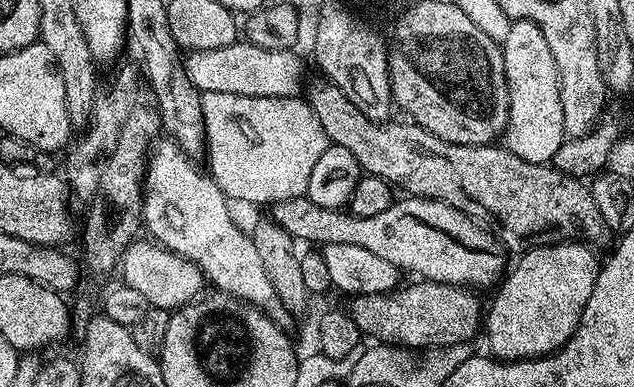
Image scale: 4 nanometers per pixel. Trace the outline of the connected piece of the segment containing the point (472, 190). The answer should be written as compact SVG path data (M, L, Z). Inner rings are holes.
M325 80L314 82L311 86L309 83L304 98L316 112L316 120L320 120L320 128L324 128L327 139L348 148L348 152L356 156L358 165L367 175L380 177L395 187L403 186L407 195L434 198L456 208L485 227L507 251L525 252L534 246L567 240L599 244L606 237L611 237L612 231L604 224L604 216L600 216L596 200L592 200L589 185L583 179L560 172L553 164L520 160L520 156L516 156L502 144L465 146L445 142L432 136L432 132L428 132L423 126L416 126L409 120L387 120L376 124L368 120L368 116L364 116L364 112L360 112L348 100L348 96L344 96L344 92L340 92L340 88Z

